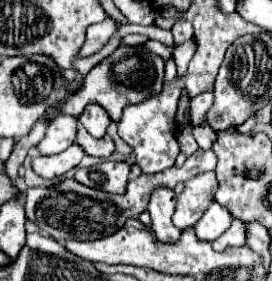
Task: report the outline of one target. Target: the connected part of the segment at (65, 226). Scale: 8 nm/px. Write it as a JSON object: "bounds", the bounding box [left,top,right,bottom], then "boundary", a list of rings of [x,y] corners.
{"bounds":[25,149,217,241],"boundary":[[[197,149],[191,157],[187,157],[187,161],[181,167],[171,167],[171,169],[165,169],[163,173],[155,173],[155,175],[139,175],[137,179],[129,181],[127,191],[123,195],[111,195],[111,193],[105,193],[99,189],[85,187],[85,185],[77,183],[75,179],[65,179],[63,183],[59,183],[55,187],[29,189],[25,195],[25,215],[45,235],[53,237],[55,241],[67,241],[67,239],[91,241],[91,239],[107,237],[107,235],[119,231],[129,217],[137,217],[147,209],[149,197],[155,191],[155,187],[173,189],[177,181],[187,181],[187,179],[195,177],[197,173],[213,171],[215,165],[217,165],[217,157],[211,149],[209,151]]]}

